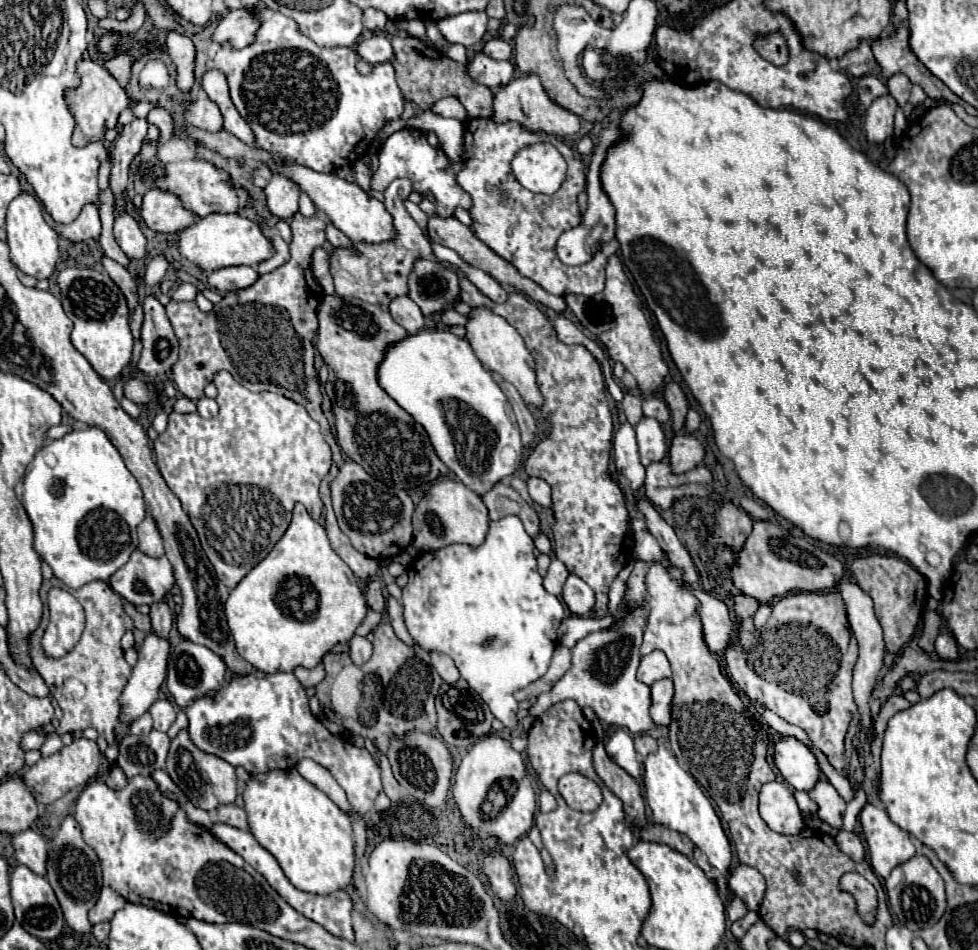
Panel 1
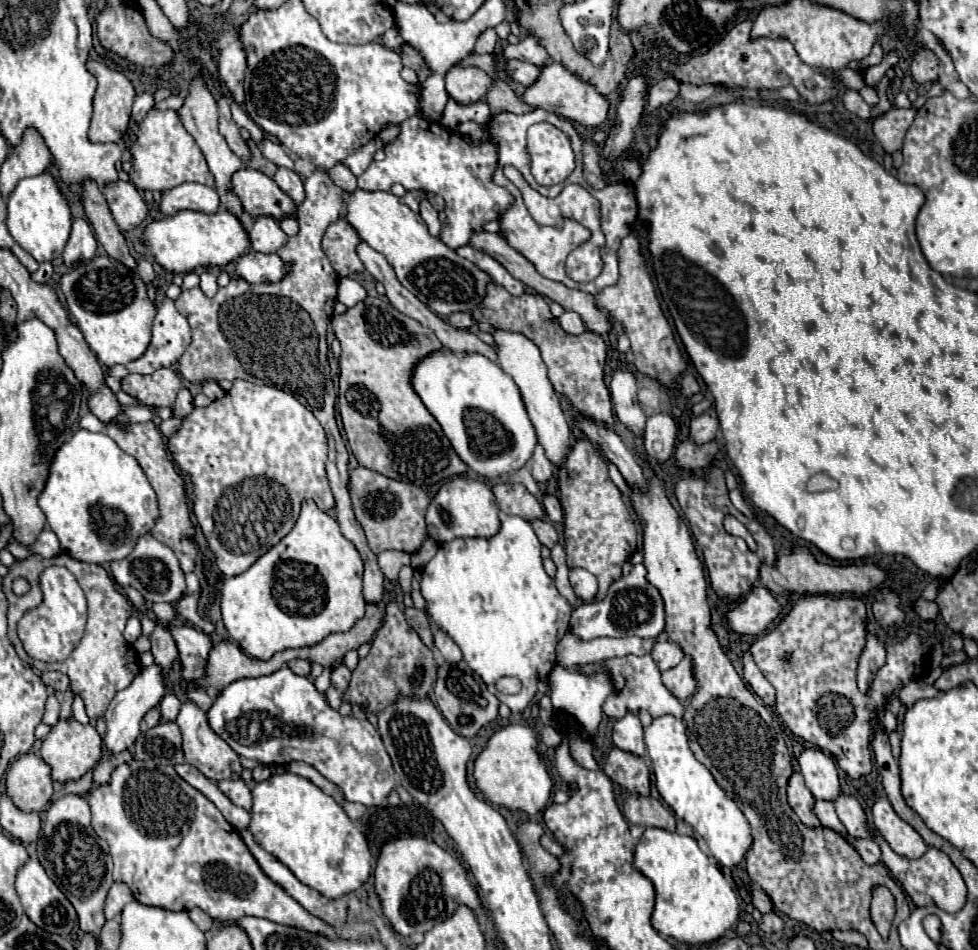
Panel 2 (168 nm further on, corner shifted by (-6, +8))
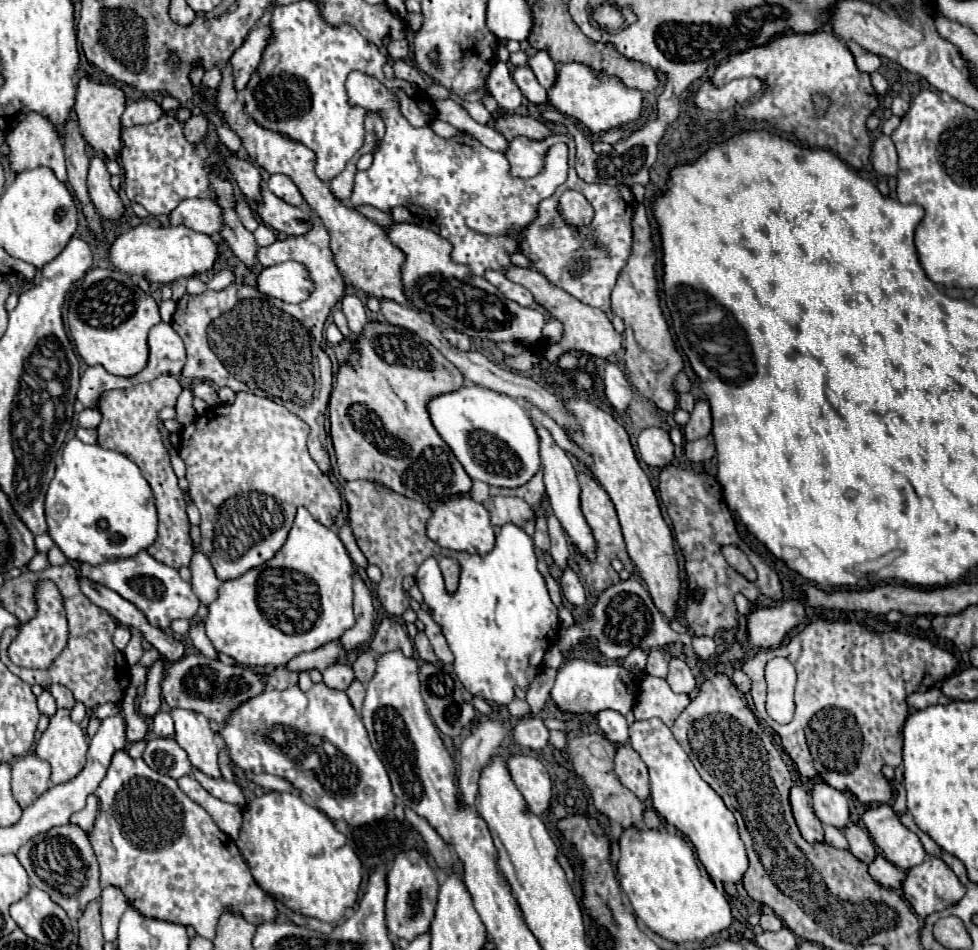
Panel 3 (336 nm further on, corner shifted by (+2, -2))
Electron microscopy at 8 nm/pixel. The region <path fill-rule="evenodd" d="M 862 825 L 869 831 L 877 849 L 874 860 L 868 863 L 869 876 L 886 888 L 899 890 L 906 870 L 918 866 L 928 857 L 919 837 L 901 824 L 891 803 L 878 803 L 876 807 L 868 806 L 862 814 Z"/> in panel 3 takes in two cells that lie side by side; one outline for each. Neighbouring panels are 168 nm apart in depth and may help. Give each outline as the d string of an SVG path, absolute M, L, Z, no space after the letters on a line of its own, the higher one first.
M891 803L868 806L862 814L862 825L869 831L877 852L899 870L906 872L928 857L919 837L901 824Z
M877 852L874 860L868 863L868 873L878 884L896 890L900 889L901 880L904 880L905 876L904 871L896 868L880 852Z

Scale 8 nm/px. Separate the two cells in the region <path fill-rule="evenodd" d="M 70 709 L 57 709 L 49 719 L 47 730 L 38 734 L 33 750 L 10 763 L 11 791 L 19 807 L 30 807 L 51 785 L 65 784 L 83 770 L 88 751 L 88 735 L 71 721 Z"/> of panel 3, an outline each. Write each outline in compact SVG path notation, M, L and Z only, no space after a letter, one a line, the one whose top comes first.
M70 709L55 711L55 715L49 719L47 730L38 734L32 750L39 759L45 760L51 766L52 785L69 782L83 770L84 764L86 764L89 737L79 724L71 721L69 711Z
M33 751L10 763L11 791L19 807L30 807L39 796L49 790L51 766L39 759Z

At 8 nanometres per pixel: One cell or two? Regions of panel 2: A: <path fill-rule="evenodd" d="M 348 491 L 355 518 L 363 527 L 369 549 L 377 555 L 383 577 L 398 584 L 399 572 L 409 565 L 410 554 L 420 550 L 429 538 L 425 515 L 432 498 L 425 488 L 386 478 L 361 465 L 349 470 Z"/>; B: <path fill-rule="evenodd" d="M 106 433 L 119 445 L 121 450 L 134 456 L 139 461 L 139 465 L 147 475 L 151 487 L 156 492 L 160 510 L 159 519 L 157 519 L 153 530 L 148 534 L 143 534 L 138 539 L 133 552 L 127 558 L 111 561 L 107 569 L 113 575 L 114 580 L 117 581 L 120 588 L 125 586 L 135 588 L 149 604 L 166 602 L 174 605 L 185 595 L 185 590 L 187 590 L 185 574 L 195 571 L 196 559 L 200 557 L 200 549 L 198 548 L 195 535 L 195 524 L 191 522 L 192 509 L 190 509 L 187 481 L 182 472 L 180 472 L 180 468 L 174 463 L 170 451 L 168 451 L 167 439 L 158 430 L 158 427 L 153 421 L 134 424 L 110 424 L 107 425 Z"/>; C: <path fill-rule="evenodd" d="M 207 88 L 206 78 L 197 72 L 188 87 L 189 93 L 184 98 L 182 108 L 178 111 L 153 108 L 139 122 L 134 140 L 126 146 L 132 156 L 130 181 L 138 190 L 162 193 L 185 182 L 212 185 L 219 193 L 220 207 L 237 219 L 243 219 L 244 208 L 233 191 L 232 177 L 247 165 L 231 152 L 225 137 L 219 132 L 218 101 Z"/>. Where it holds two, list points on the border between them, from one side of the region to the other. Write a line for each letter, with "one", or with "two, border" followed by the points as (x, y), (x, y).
A: two, border (377, 555), (389, 549), (404, 551), (409, 555)
B: two, border (150, 532), (156, 539), (165, 543), (174, 552), (184, 574)
C: two, border (178, 111), (180, 122), (194, 140), (213, 176), (213, 185)

